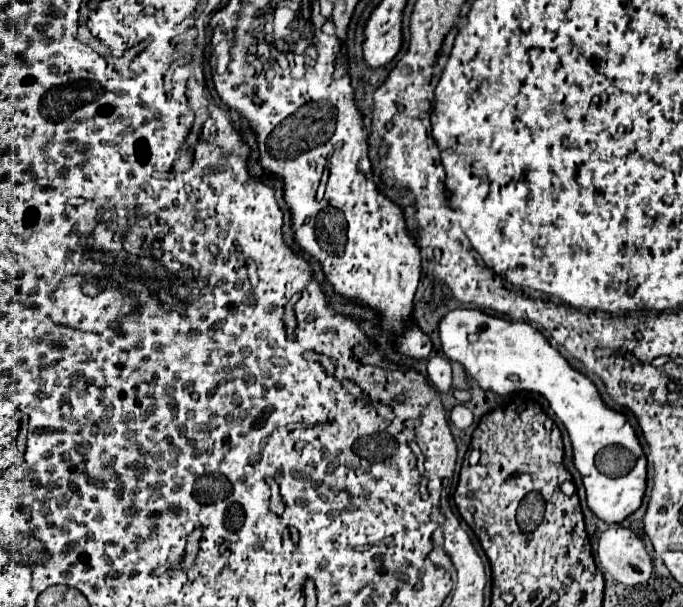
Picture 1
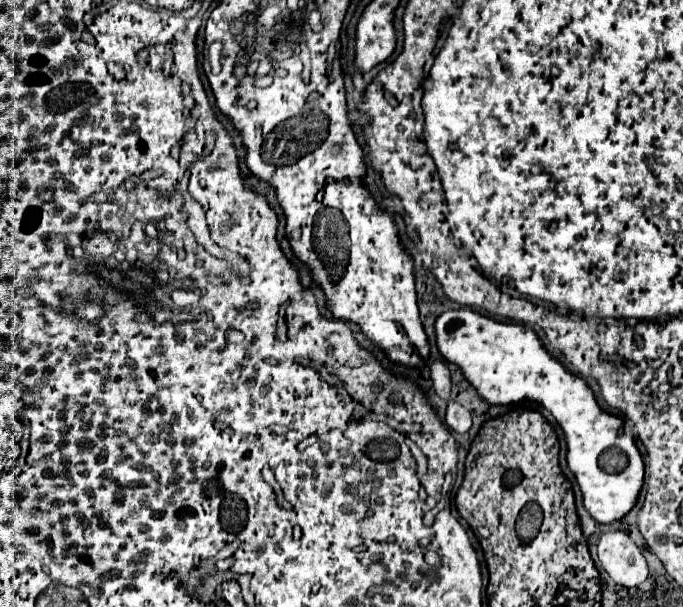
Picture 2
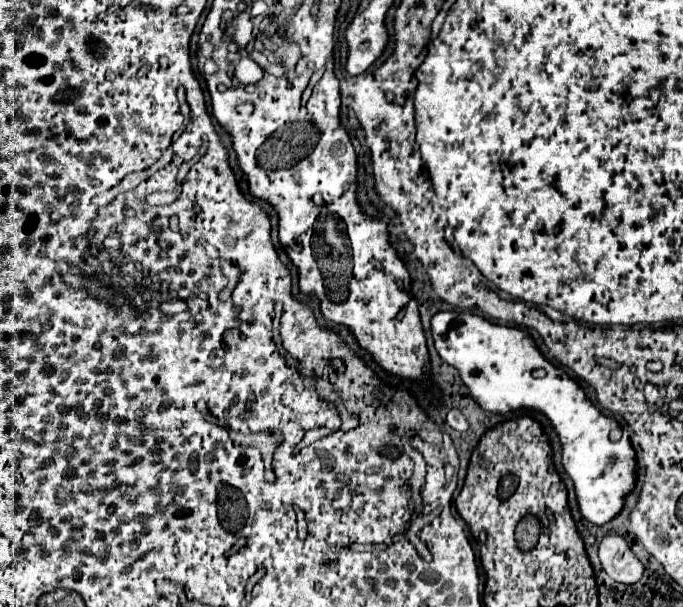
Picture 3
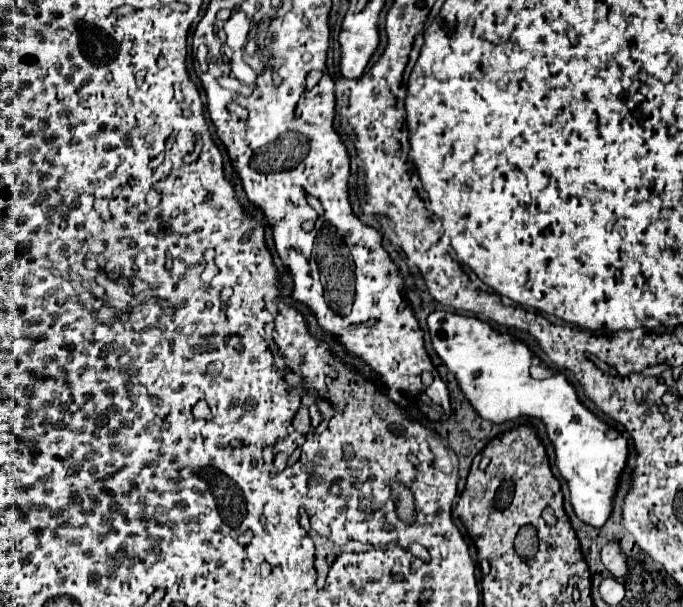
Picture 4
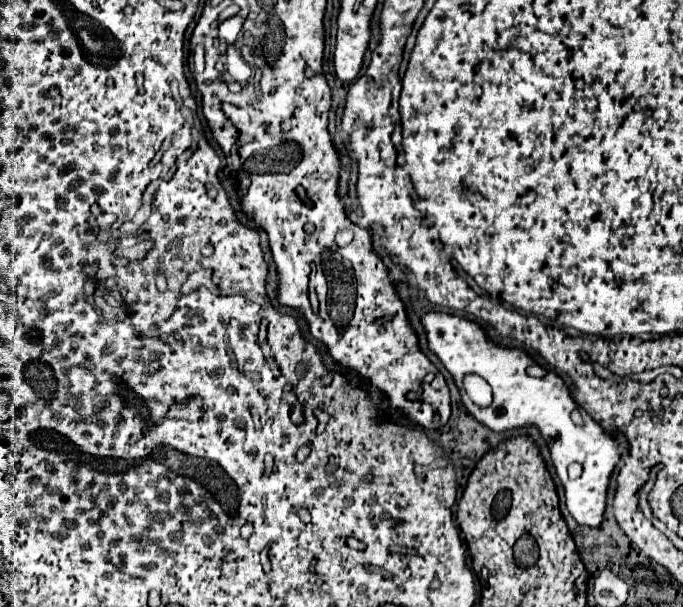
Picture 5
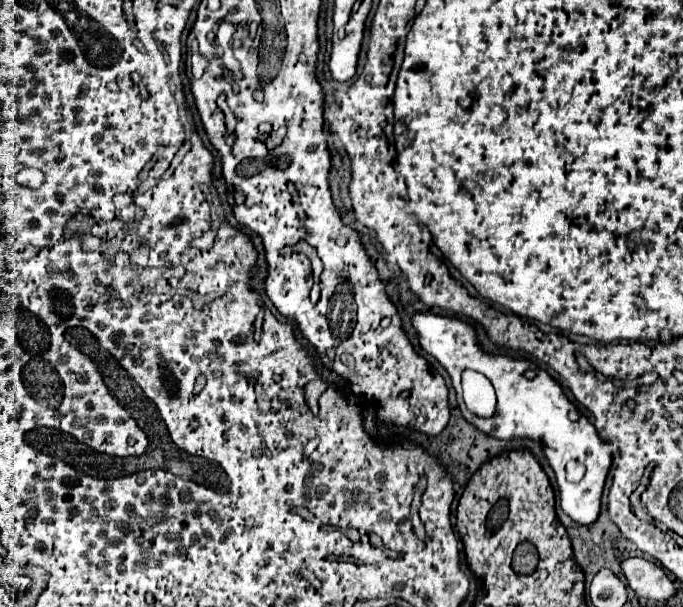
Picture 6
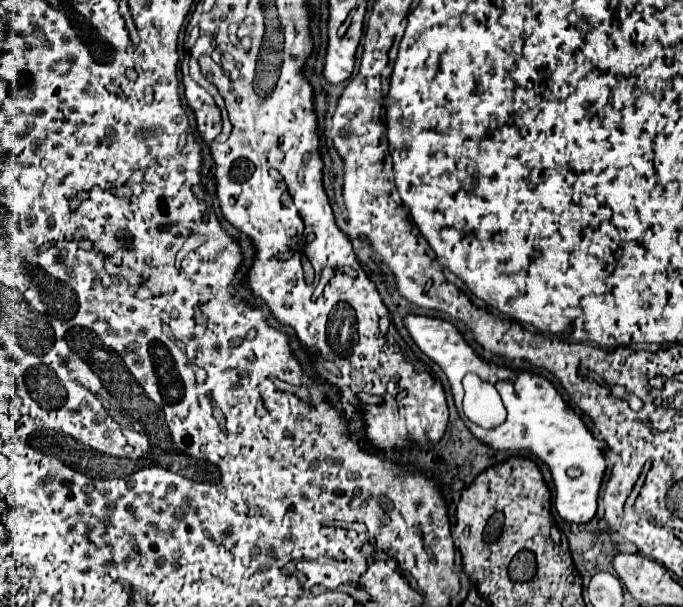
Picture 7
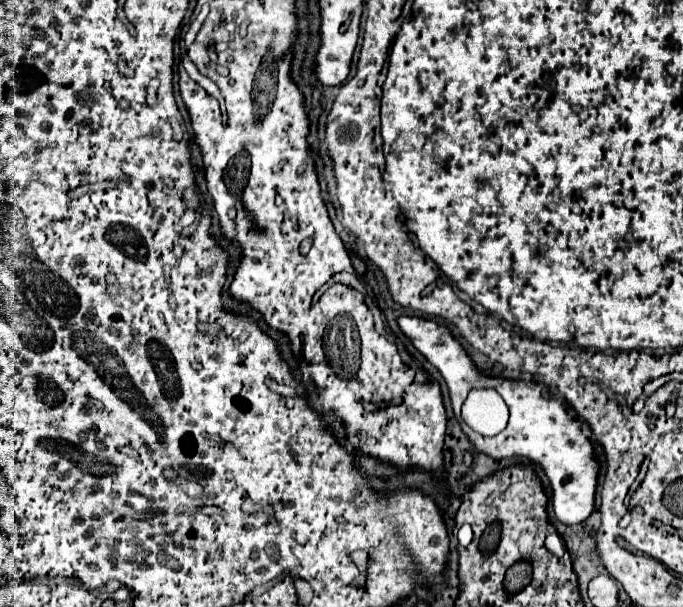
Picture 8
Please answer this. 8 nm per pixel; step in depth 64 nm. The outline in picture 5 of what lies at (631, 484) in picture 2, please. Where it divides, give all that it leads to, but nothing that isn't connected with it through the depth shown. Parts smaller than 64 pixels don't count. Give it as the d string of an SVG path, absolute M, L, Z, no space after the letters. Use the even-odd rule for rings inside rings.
M430 312L430 314L424 314L420 318L420 322L426 330L426 340L428 340L430 352L434 352L440 358L444 368L452 374L458 390L462 390L462 402L464 402L466 410L492 432L510 432L510 430L524 428L524 426L536 426L540 430L542 438L546 442L552 442L552 444L548 444L548 450L552 456L552 464L556 466L556 474L564 486L568 512L572 514L572 518L578 524L598 526L604 516L606 488L608 488L610 474L618 460L618 450L616 450L616 442L608 434L604 434L604 430L584 410L580 410L584 416L582 426L576 426L570 420L570 412L576 410L578 406L572 400L564 380L556 374L546 374L542 378L530 378L526 374L530 356L522 350L496 346L494 342L490 342L490 338L484 334L484 330L472 320L444 314L444 312ZM468 372L480 374L492 386L494 402L488 408L482 408L482 412L464 394L462 378ZM570 462L580 462L584 466L582 476L574 482L568 480L568 474L566 474L566 468Z

